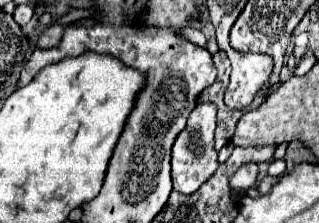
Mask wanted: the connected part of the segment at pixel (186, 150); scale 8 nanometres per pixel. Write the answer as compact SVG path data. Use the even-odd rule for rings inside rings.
M197 101L195 109L191 111L187 119L187 127L177 135L173 143L173 157L171 157L171 173L173 173L173 189L181 191L185 195L191 195L197 191L219 167L217 151L213 147L213 133L215 133L215 117L217 107L215 103L203 103Z

